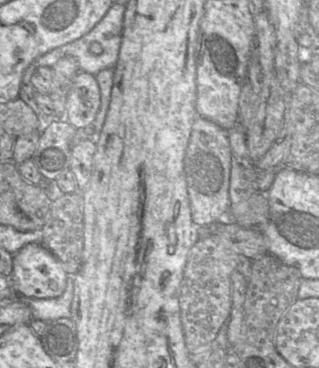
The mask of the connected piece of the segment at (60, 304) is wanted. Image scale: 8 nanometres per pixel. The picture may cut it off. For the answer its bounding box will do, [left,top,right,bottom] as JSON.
[21,273,75,322]

